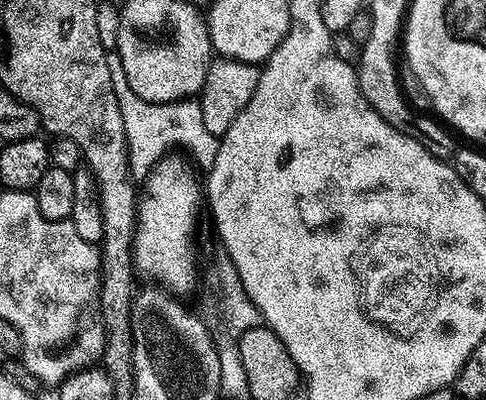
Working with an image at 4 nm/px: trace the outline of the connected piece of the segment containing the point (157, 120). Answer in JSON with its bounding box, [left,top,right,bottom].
[106,54,219,174]

